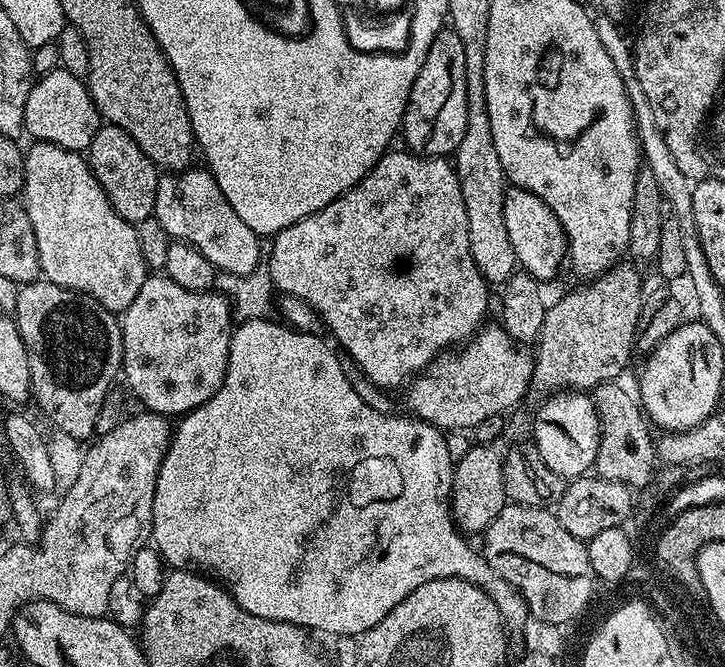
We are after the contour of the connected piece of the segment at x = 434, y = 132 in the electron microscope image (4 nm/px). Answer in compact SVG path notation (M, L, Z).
M446 26L430 42L430 50L426 50L426 58L418 70L418 78L414 78L414 86L408 95L404 118L400 122L403 147L415 152L418 156L451 157L456 147L462 142L462 134L466 134L466 50L462 50L462 41L450 26Z

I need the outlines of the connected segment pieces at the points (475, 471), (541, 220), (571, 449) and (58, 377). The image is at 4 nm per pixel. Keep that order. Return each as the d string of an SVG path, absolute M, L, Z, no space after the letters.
M495 443L471 445L469 452L459 453L452 470L452 498L450 507L456 527L465 534L483 534L509 503L504 489L504 462L506 452Z
M509 187L506 194L506 231L510 233L510 243L514 245L517 265L527 275L535 280L547 282L560 272L560 267L565 267L568 254L568 239L550 206L542 202L534 194L521 188Z
M561 390L553 392L536 412L536 420L530 424L530 440L534 450L554 470L554 474L575 478L591 473L596 463L600 423L591 395L584 390Z
M41 278L21 287L14 319L22 334L26 354L30 358L31 399L36 400L37 406L44 411L45 418L58 431L65 432L72 440L91 441L98 432L104 399L107 398L116 376L118 380L122 372L124 334L117 313L106 310L106 306L102 306L86 294L63 288Z

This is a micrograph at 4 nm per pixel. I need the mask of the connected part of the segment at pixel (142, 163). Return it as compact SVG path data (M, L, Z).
M107 122L101 123L94 134L94 142L90 142L86 149L86 159L110 206L114 206L122 219L137 226L143 225L143 220L153 219L154 198L158 194L161 173L156 163L140 149L138 142L126 134L126 130Z

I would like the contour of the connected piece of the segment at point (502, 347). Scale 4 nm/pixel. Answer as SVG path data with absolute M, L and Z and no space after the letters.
M491 322L485 323L480 331L467 341L463 346L457 347L455 350L441 352L423 372L412 377L410 383L403 389L404 404L409 413L415 416L418 420L424 420L427 424L433 424L436 428L441 430L449 430L448 428L468 428L468 430L475 430L478 422L486 422L486 418L494 418L495 416L504 416L511 413L516 403L523 398L524 395L529 395L532 386L532 366L534 363L534 356L527 347L521 346L512 340L506 334L506 330L499 323Z

